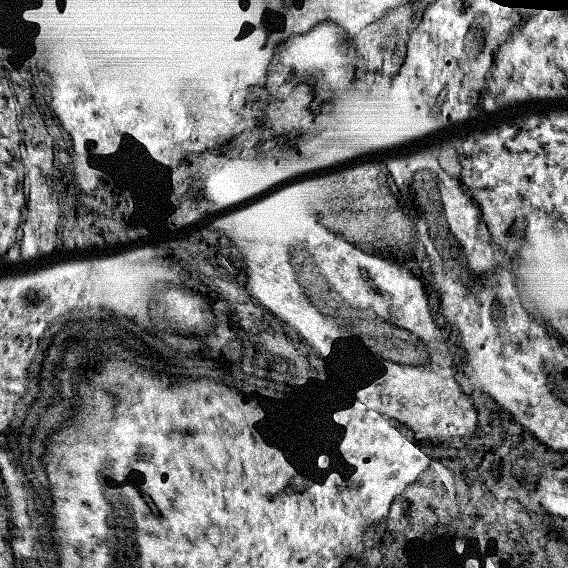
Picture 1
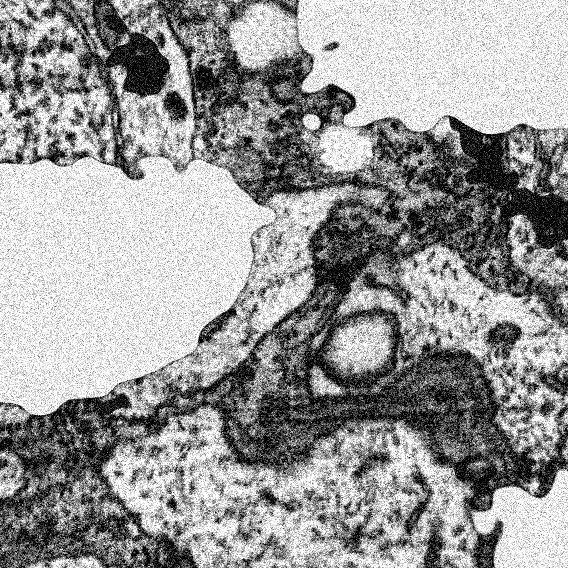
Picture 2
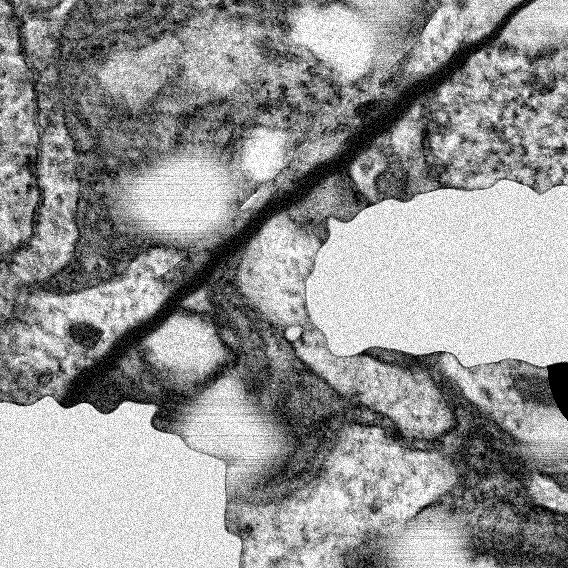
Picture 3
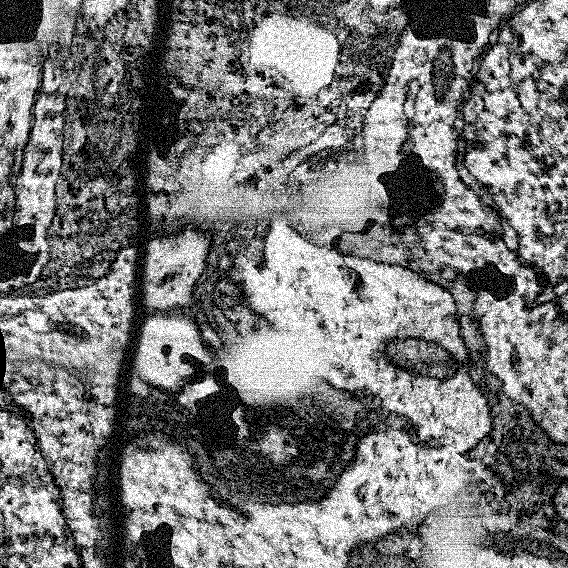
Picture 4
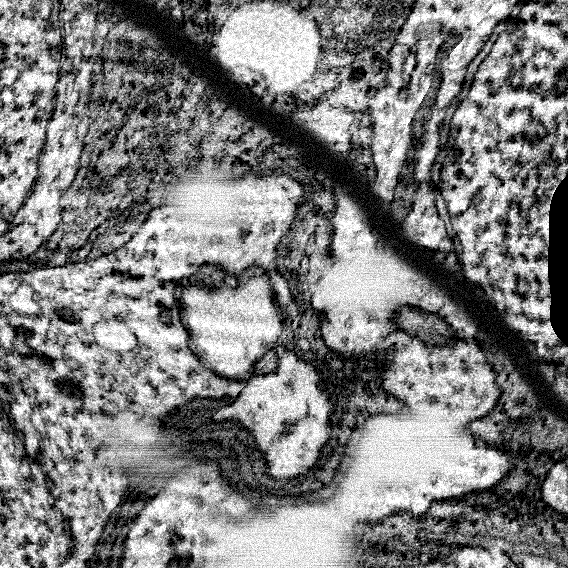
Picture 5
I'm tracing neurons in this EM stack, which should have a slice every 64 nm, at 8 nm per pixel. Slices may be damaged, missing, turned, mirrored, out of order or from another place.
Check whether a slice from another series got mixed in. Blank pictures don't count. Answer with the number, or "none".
none

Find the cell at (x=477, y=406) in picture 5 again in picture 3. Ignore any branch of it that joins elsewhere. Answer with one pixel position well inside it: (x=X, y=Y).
(x=300, y=285)

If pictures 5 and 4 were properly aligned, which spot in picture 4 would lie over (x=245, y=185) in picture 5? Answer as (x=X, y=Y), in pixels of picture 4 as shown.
(x=180, y=227)

